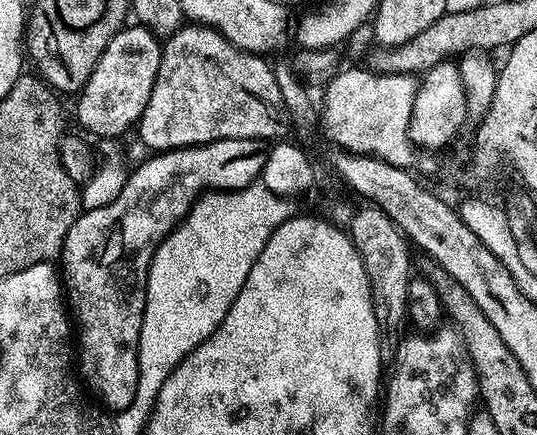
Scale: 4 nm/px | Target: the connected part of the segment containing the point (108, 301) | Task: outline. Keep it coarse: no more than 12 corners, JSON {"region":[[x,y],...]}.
{"region":[[265,148],[163,150],[80,211],[61,283],[86,387],[137,394],[157,245],[204,190],[256,183]]}

